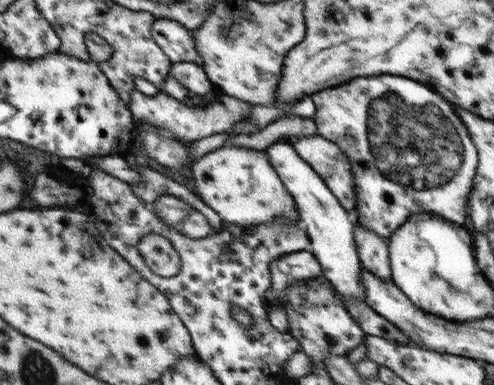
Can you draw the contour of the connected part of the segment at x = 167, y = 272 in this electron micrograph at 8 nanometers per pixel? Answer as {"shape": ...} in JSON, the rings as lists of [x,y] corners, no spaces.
{"shape":[[[149,233],[141,239],[140,253],[146,258],[148,267],[159,276],[171,278],[182,266],[179,252],[172,247],[171,240],[157,233]]]}

